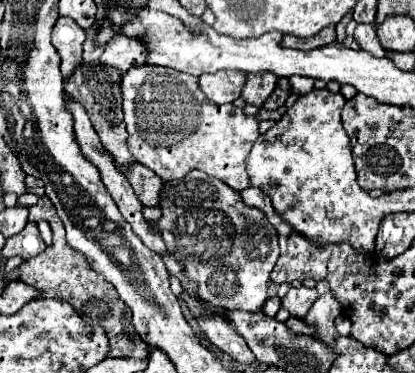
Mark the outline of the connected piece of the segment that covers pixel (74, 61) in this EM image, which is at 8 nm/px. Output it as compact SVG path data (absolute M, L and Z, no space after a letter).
M60 16L54 24L52 30L52 46L56 48L56 52L60 52L60 70L62 76L68 78L68 74L72 74L72 70L76 70L76 66L82 60L82 44L86 40L84 30L80 30L80 26L76 26L76 22L72 22L72 18Z

